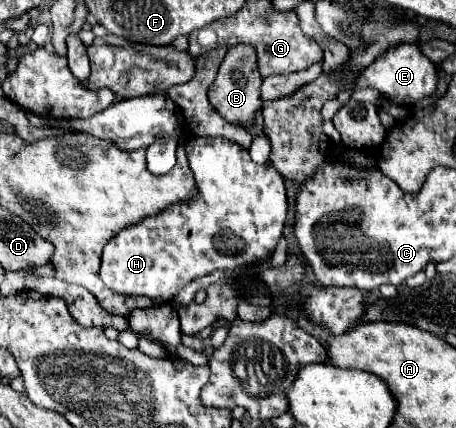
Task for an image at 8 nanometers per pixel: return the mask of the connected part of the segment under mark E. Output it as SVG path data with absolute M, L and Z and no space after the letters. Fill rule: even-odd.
M396 44L394 48L388 48L382 56L378 56L364 72L356 78L354 88L374 88L384 98L388 98L394 104L410 106L420 98L430 96L436 90L436 66L422 54L418 44Z

